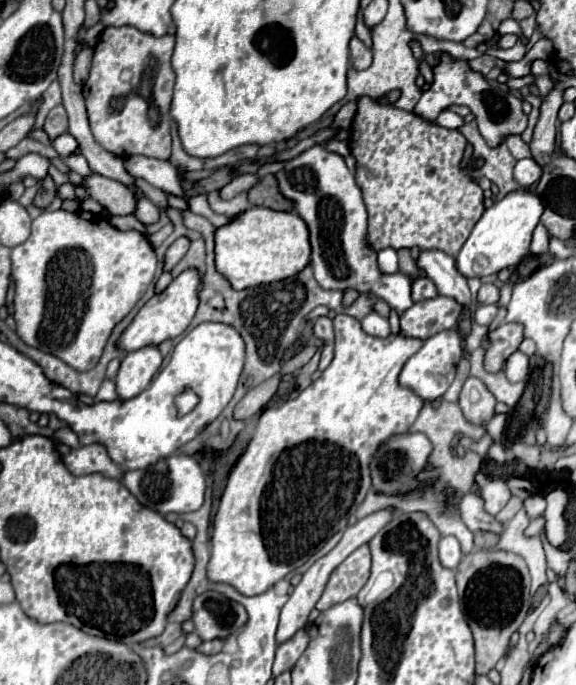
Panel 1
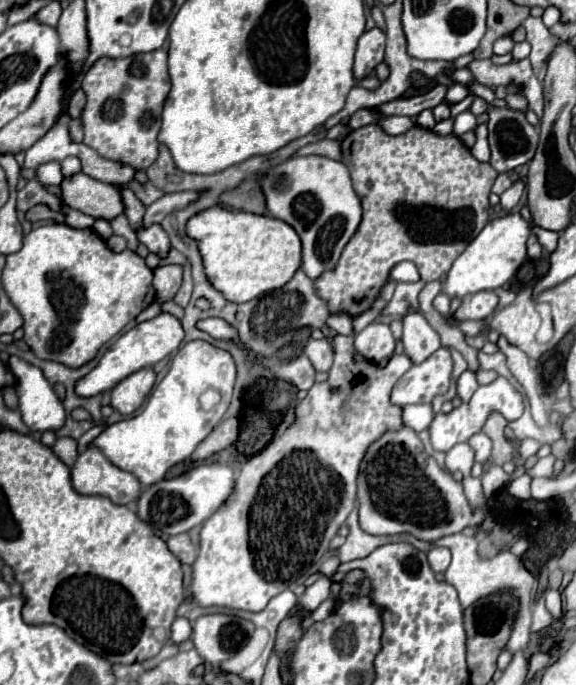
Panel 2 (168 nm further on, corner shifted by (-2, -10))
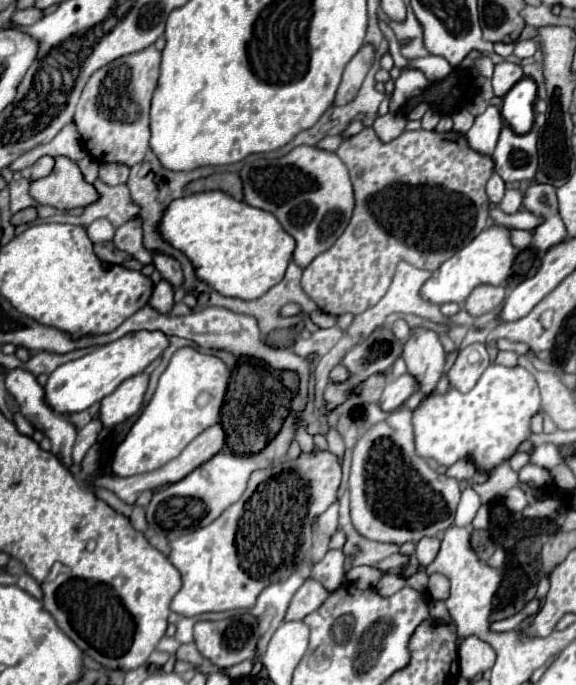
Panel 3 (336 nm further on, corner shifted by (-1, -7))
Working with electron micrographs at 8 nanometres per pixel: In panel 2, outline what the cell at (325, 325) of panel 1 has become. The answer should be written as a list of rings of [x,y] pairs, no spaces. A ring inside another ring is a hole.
[[[309,339],[305,345],[305,355],[311,359],[315,371],[329,371],[333,363],[333,349],[329,339]]]

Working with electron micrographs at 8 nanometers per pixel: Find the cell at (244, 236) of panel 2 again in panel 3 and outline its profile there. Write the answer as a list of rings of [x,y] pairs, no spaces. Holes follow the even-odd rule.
[[[222,190],[198,192],[168,204],[158,222],[158,234],[172,248],[186,254],[196,276],[222,296],[256,300],[276,286],[292,260],[294,240],[274,214],[234,200]]]

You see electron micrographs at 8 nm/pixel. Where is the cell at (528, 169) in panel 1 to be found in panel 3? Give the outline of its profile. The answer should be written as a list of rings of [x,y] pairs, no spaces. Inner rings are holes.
[[[506,190],[502,202],[500,202],[500,210],[506,212],[506,214],[514,214],[520,210],[520,204],[522,204],[522,194],[520,190]]]

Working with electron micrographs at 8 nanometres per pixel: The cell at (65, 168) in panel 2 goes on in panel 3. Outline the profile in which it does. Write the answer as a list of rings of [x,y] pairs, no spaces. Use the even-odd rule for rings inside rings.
[[[92,156],[82,158],[82,160],[78,162],[78,166],[80,166],[82,176],[84,176],[84,180],[86,180],[88,184],[92,184],[92,182],[98,178],[98,166],[100,166],[100,164],[98,164]]]

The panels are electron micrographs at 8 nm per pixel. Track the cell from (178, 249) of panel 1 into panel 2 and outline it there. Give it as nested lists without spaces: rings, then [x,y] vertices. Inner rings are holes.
[[[159,265],[153,269],[153,273],[155,273],[153,287],[157,291],[157,299],[159,301],[173,299],[173,295],[177,293],[177,289],[181,285],[183,267],[181,265]]]

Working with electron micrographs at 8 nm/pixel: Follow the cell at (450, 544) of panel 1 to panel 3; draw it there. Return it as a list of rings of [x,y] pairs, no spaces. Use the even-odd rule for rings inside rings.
[[[422,538],[416,544],[416,558],[422,566],[428,566],[436,558],[438,550],[440,550],[440,540],[438,538]]]

